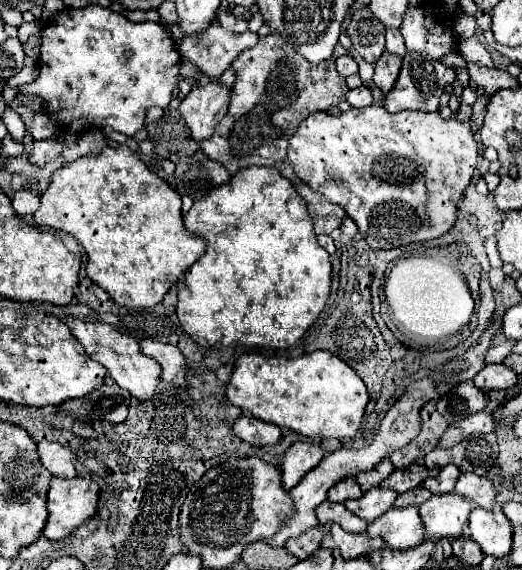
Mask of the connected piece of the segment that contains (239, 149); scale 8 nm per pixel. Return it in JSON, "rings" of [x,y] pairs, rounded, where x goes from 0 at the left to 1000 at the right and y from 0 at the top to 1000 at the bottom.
{"rings":[[[527,54],[511,65],[500,65],[489,82],[466,89],[443,118],[450,118],[454,125],[454,142],[446,149],[439,195],[412,223],[404,244],[385,251],[385,265],[400,279],[427,286],[443,307],[477,289],[504,289],[531,296],[542,311],[557,314],[569,339],[588,353],[603,409],[630,412],[638,402],[653,395],[665,374],[657,370],[657,363],[634,356],[630,349],[588,328],[588,321],[580,321],[565,307],[550,279],[550,258],[554,240],[569,230],[573,216],[588,202],[611,191],[623,195],[661,177],[661,163],[669,156],[661,135],[646,128],[638,107],[592,111],[588,104],[580,104],[580,96],[573,96],[573,89],[550,82],[550,75],[542,75],[538,61]]]}

